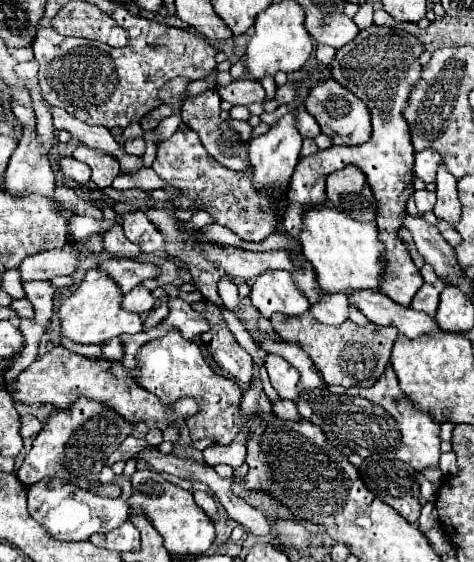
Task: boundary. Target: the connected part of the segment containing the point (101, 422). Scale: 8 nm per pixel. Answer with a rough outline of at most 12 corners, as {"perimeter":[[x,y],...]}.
{"perimeter":[[82,397],[54,409],[18,479],[88,489],[134,423]]}

